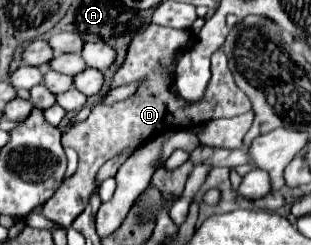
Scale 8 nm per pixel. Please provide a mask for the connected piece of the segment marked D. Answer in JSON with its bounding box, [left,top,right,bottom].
[43,24,251,228]

